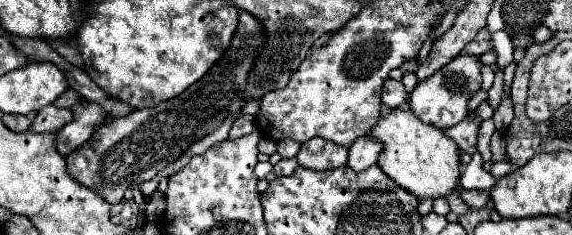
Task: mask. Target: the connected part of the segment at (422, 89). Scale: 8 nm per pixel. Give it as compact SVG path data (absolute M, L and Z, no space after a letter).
M457 56L453 58L453 62L449 62L449 66L445 66L445 70L439 70L437 74L433 74L433 78L427 78L425 82L419 82L415 86L415 90L409 96L409 108L427 124L437 126L439 130L447 130L455 124L461 122L461 118L467 116L467 102L471 100L471 96L475 92L481 90L481 68L483 62L479 60L479 56Z

